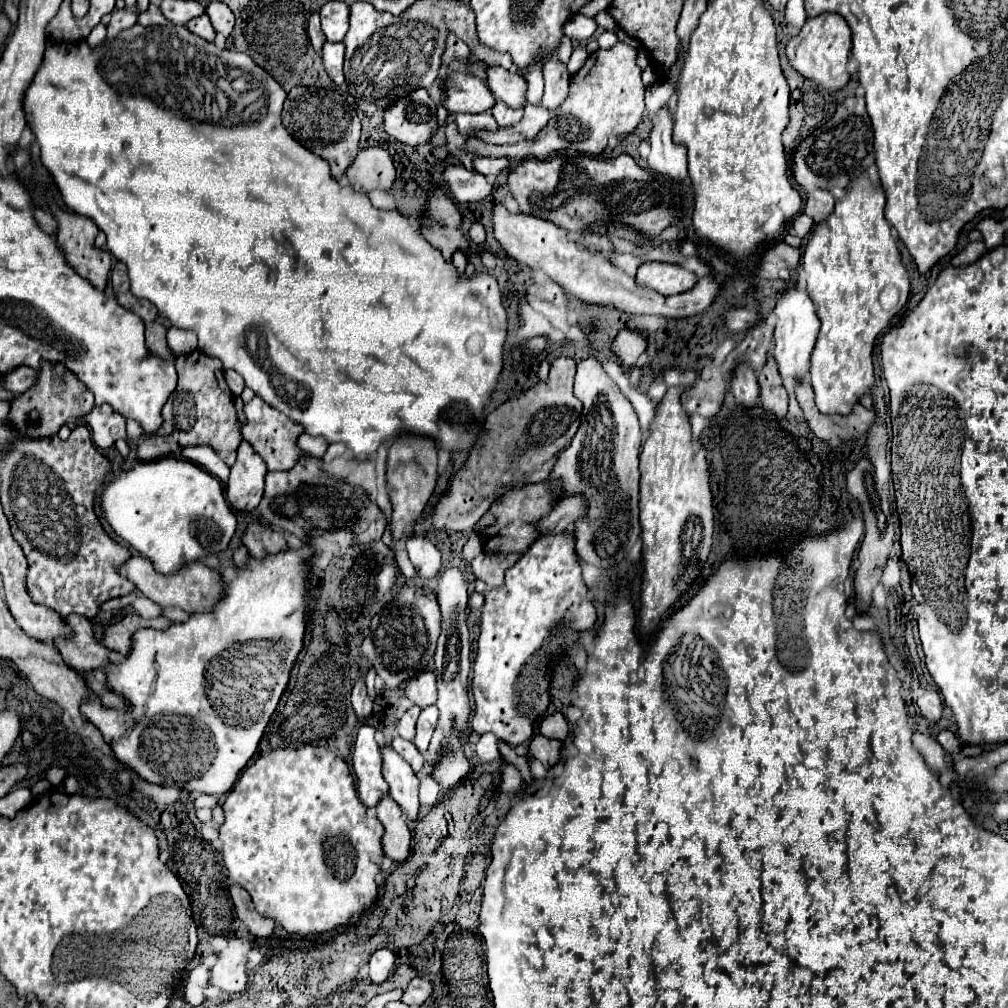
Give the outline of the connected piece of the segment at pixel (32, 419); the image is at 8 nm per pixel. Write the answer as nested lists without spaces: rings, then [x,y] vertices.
[[[41,361],[41,371],[37,375],[37,389],[33,393],[21,393],[11,403],[9,423],[27,437],[51,437],[57,435],[59,427],[69,419],[81,419],[93,411],[93,393],[77,381],[77,377],[61,363]]]

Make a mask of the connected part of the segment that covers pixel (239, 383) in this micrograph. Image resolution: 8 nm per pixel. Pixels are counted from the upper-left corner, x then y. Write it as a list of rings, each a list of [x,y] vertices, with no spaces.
[[[226,370],[225,371],[226,382],[234,396],[240,396],[243,389],[245,388],[244,379],[236,371]]]

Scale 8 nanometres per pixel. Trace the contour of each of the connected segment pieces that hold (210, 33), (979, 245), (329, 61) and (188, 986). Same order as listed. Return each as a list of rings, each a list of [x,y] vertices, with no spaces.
[[[201,15],[201,17],[197,17],[197,19],[191,19],[191,21],[187,23],[187,29],[189,29],[191,33],[207,39],[207,41],[215,41],[215,37],[217,37],[217,31],[213,29],[213,25],[211,25],[211,21],[209,21],[207,15]]]
[[[973,241],[973,243],[969,243],[963,251],[955,253],[955,255],[949,259],[949,263],[951,263],[951,265],[969,265],[969,263],[973,263],[977,257],[981,257],[985,251],[987,251],[987,247],[985,247],[983,241]]]
[[[325,43],[323,45],[323,65],[329,77],[337,83],[343,85],[343,55],[345,55],[345,43]]]
[[[197,965],[189,973],[189,977],[185,981],[185,999],[193,1007],[201,1005],[205,1001],[205,989],[207,989],[207,985],[209,985],[209,967],[207,965]]]

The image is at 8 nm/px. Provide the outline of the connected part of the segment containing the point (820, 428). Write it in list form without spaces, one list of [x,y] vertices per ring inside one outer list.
[[[809,379],[799,381],[795,385],[795,395],[797,401],[805,413],[805,419],[811,427],[811,431],[823,439],[823,441],[831,441],[831,439],[841,439],[841,441],[849,441],[853,437],[861,437],[865,435],[873,423],[875,423],[875,413],[865,409],[863,405],[855,405],[853,413],[849,417],[833,417],[833,415],[821,415],[815,407],[813,401],[813,389]]]

